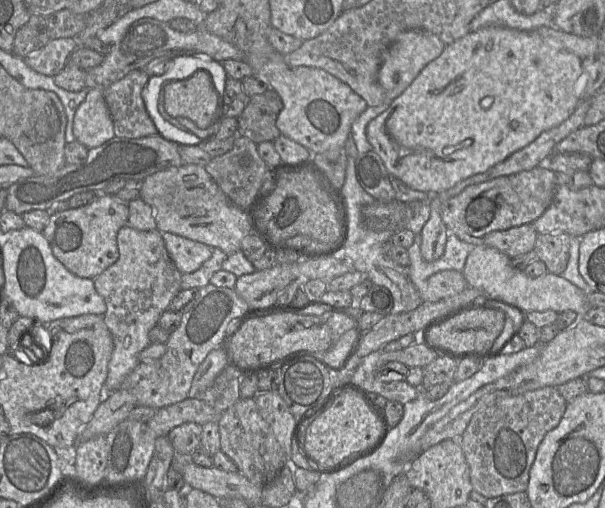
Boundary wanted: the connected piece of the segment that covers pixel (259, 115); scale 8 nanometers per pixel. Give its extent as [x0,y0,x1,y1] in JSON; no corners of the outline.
[237,88,282,144]

